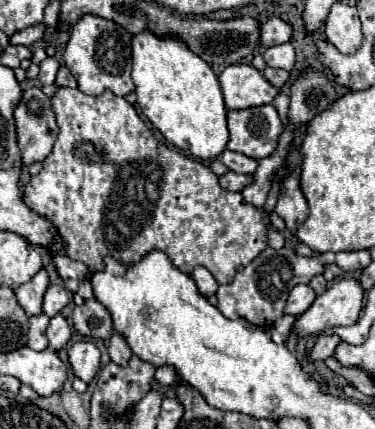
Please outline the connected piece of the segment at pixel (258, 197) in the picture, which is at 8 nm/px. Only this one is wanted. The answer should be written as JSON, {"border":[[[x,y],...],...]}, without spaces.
{"border":[[[285,129],[283,135],[281,135],[281,141],[279,141],[277,151],[275,151],[273,155],[269,155],[269,157],[265,157],[265,159],[259,161],[259,167],[257,167],[257,171],[253,173],[253,179],[255,179],[255,181],[241,191],[247,203],[251,203],[251,205],[255,205],[255,207],[259,207],[259,209],[265,205],[267,193],[269,193],[269,189],[271,189],[271,175],[273,175],[273,171],[277,171],[277,167],[283,165],[283,159],[285,159],[285,155],[287,155],[291,137],[293,137],[293,135]]]}

